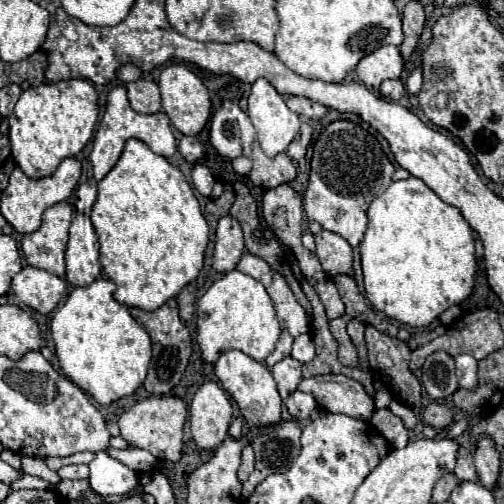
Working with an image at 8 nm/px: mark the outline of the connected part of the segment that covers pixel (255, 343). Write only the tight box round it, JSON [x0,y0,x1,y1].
[197,269,281,365]

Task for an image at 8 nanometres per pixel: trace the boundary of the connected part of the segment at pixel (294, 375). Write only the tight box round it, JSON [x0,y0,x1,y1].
[271,357,303,399]

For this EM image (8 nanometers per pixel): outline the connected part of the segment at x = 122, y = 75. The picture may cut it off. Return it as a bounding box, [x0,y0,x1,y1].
[117,65,143,83]

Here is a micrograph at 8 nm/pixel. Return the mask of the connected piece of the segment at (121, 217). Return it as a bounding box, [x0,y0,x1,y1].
[91,139,209,311]

